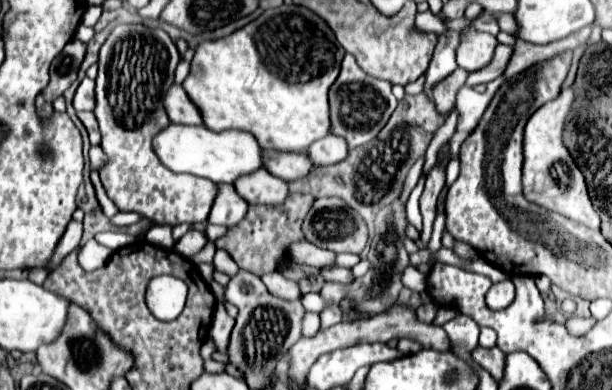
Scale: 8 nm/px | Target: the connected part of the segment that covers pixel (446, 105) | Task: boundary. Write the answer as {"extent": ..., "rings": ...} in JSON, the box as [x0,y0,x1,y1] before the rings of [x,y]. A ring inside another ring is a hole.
{"extent":[432,69,468,113],"rings":[[[454,69],[442,83],[436,83],[434,91],[432,91],[432,99],[436,103],[436,109],[440,113],[448,113],[454,109],[454,101],[456,101],[456,93],[458,89],[464,85],[468,71],[464,69]]]}

